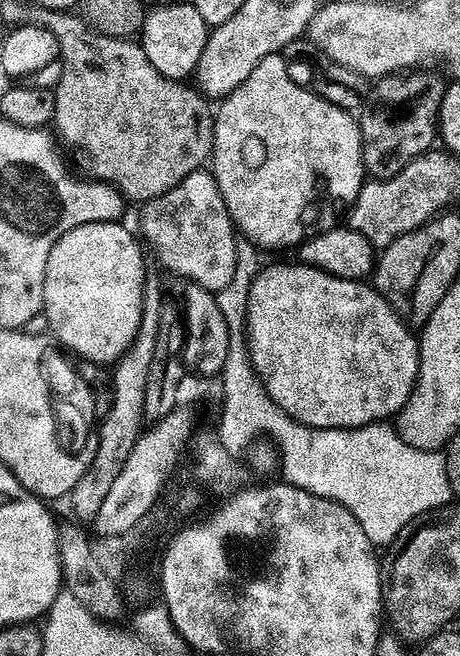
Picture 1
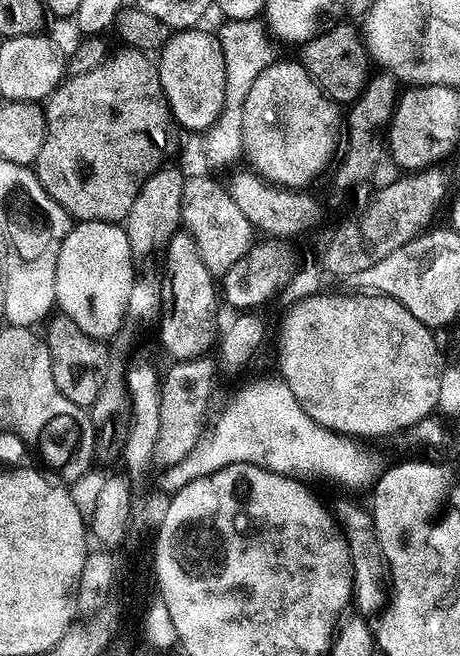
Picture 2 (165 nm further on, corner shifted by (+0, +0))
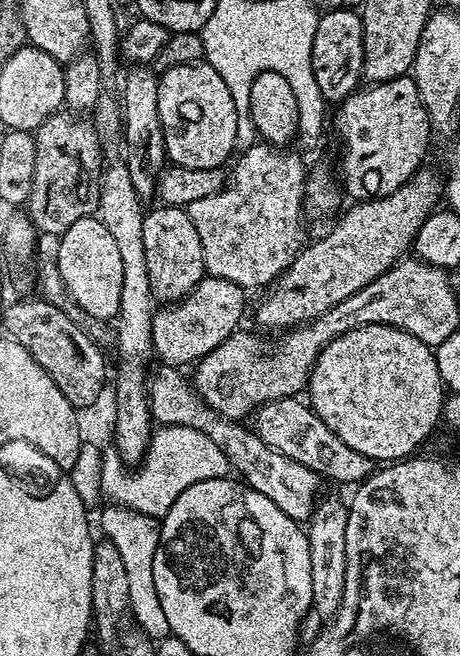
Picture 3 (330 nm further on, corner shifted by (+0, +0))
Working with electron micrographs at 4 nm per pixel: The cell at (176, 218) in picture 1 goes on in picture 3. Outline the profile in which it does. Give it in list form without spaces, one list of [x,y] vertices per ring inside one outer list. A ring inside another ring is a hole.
[[[288,150],[268,151],[272,152],[262,153],[253,164],[238,165],[236,173],[230,176],[230,183],[219,192],[198,198],[198,202],[190,202],[186,206],[190,222],[194,222],[198,238],[202,238],[205,273],[239,284],[245,290],[260,288],[268,283],[271,285],[288,267],[297,247],[296,231],[300,228],[300,214],[305,211],[306,165],[298,157],[291,156]]]

